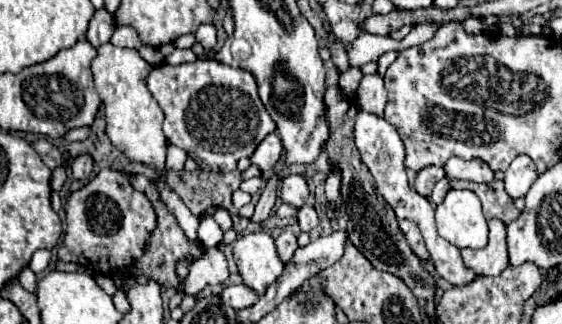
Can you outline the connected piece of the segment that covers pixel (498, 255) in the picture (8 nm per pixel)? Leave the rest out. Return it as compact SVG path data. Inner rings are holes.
M489 220L489 244L481 250L463 248L463 264L477 276L499 276L507 266L507 242L505 224L501 220Z

